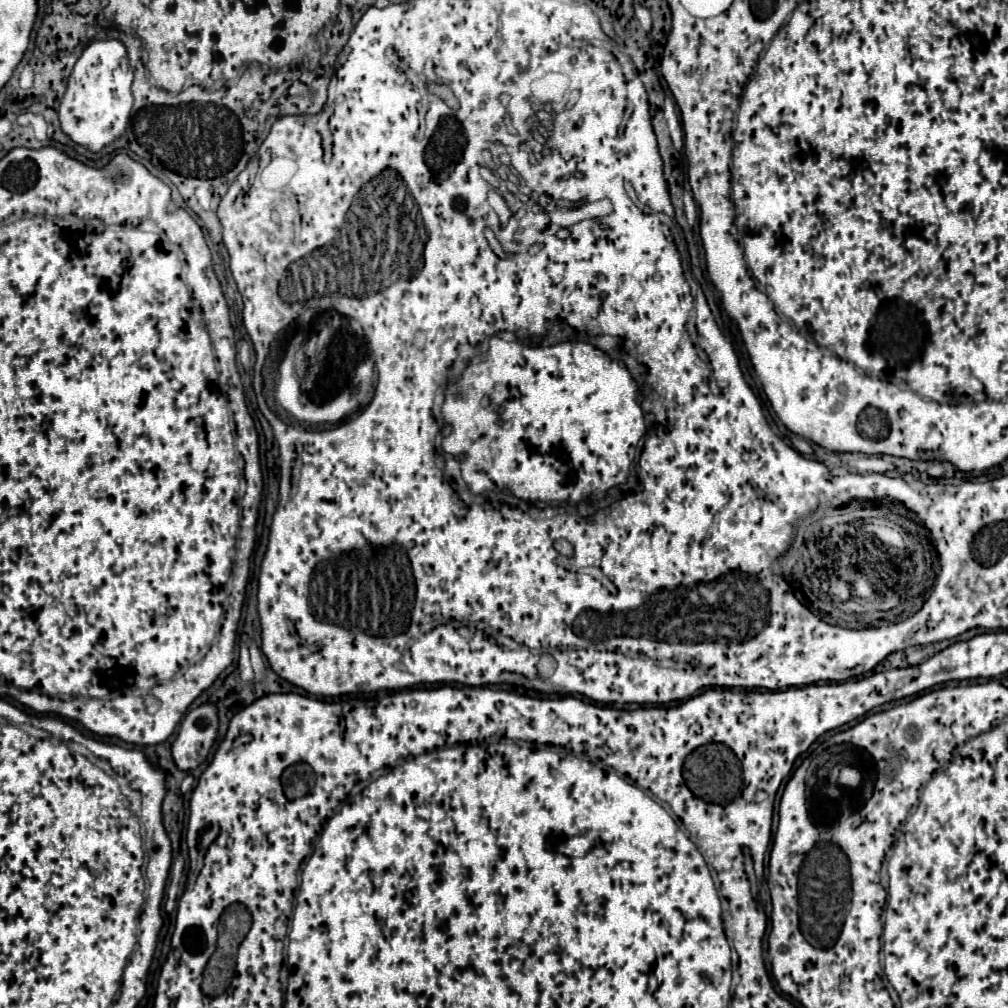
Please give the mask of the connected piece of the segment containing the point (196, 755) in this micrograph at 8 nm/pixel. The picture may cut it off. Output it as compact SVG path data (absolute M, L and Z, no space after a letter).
M202 704L190 710L178 728L172 756L180 770L194 770L202 764L218 736L218 710L214 704Z

